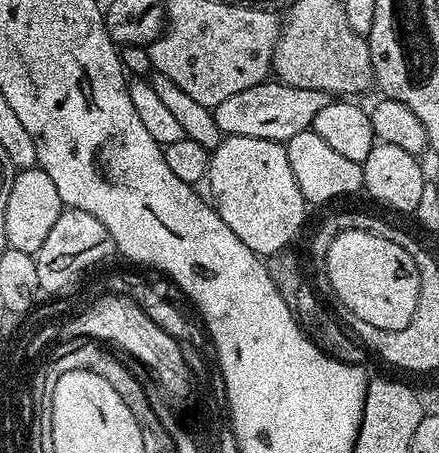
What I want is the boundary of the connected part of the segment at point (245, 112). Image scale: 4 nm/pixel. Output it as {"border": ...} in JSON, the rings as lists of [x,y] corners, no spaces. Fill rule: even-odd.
{"border":[[[277,79],[261,81],[256,87],[248,87],[248,91],[236,91],[224,99],[224,103],[213,106],[216,127],[227,137],[247,137],[248,139],[268,139],[285,143],[292,135],[300,135],[300,131],[313,126],[316,115],[332,100],[331,94],[308,87],[292,87]]]}

